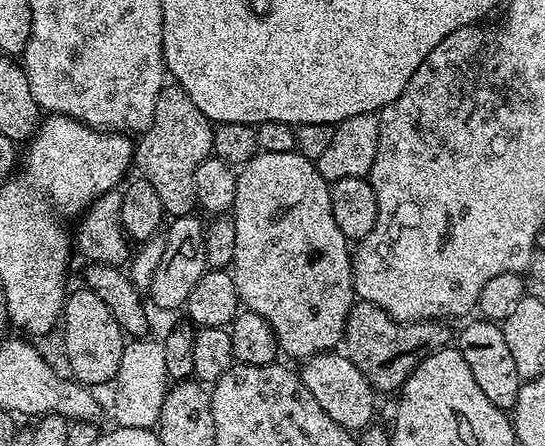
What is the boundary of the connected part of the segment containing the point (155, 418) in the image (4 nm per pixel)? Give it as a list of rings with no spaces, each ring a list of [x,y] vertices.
[[[132,338],[124,345],[120,370],[116,374],[114,387],[116,397],[110,404],[110,416],[122,428],[150,428],[155,429],[160,423],[162,402],[167,394],[170,381],[166,370],[166,354],[162,351],[159,339]]]

